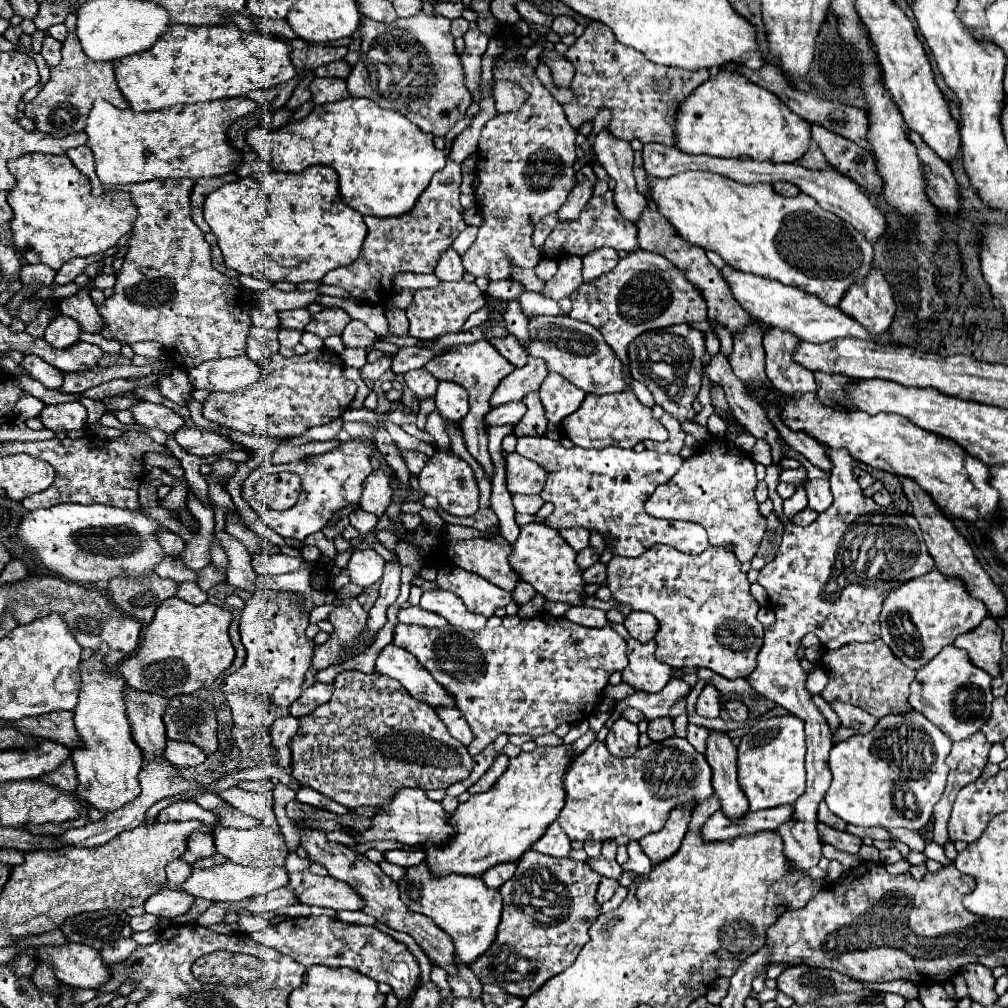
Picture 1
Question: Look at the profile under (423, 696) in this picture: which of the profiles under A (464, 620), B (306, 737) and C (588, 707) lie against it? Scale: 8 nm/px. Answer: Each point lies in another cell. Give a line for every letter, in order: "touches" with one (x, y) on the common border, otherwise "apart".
A: apart
B: touches (404, 689)
C: touches (428, 671)

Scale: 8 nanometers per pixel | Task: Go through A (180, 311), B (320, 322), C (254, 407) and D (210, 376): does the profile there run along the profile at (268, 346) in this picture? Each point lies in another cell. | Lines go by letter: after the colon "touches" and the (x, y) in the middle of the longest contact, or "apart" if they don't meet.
A: touches (246, 340)
B: apart
C: touches (269, 357)
D: touches (251, 359)

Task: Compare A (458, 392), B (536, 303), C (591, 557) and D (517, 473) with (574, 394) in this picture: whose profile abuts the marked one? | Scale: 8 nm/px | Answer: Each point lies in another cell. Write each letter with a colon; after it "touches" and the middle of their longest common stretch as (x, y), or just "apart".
A: apart
B: apart
C: apart
D: apart

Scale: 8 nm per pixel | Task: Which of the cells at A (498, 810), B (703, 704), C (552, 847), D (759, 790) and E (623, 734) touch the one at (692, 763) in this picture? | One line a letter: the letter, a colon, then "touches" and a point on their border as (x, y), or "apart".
A: touches (564, 786)
B: apart
C: touches (563, 830)
D: apart
E: touches (616, 756)

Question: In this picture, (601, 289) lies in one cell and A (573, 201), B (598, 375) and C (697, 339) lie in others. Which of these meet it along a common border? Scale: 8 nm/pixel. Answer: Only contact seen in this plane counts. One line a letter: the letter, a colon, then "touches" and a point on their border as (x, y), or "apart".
A: apart
B: touches (605, 342)
C: touches (639, 335)

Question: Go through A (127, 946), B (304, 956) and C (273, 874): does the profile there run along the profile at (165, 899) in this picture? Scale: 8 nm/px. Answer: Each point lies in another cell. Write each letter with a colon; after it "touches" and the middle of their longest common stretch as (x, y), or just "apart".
A: apart
B: apart
C: touches (186, 893)

